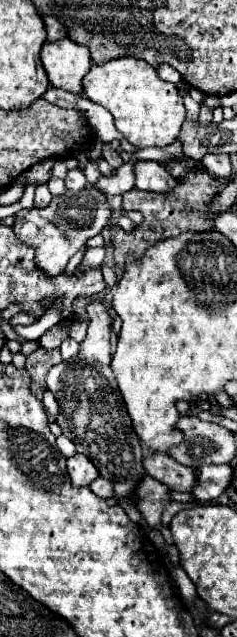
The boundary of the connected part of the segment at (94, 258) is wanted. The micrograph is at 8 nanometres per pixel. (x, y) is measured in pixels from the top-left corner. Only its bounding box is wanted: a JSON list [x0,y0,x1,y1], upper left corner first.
[79,247,105,269]

